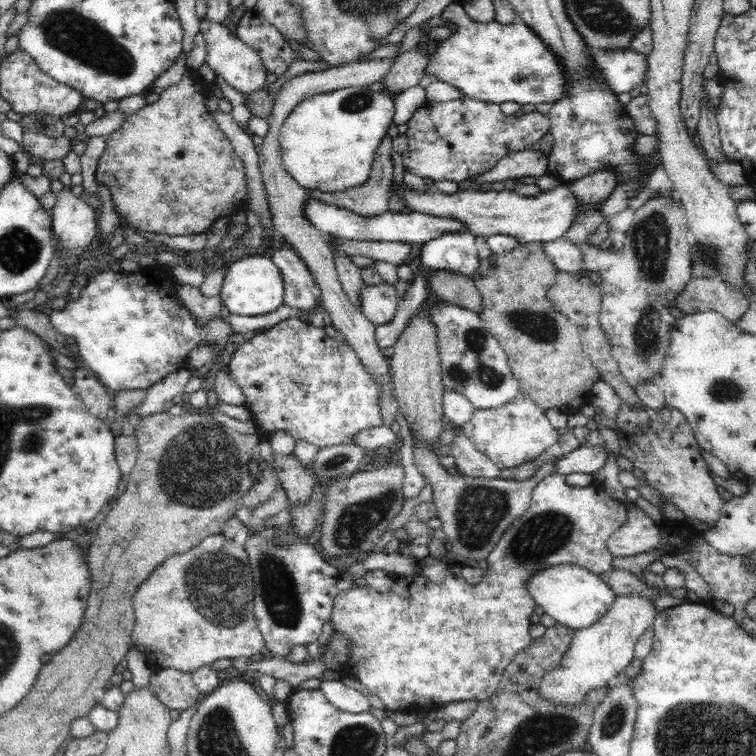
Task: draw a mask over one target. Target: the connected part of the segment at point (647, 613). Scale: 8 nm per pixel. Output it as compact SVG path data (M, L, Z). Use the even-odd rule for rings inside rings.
M640 594L616 596L612 608L608 608L608 612L596 624L574 634L574 640L560 666L544 674L540 682L542 700L572 708L572 704L582 704L582 700L588 698L590 690L604 688L618 672L624 672L624 668L634 660L638 638L654 626L654 620L658 616L654 602L656 600L648 600Z

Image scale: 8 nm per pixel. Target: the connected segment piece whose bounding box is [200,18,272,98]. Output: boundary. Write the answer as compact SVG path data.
M202 18L200 20L200 32L204 34L204 40L206 40L206 48L208 48L208 56L206 56L206 62L210 64L210 68L220 74L228 86L232 86L234 90L238 90L240 94L244 94L244 98L252 92L260 92L264 88L268 88L270 84L270 74L266 72L264 68L264 62L262 58L258 56L258 52L244 44L238 36L230 34L228 28L224 28L222 24L214 24L212 20L208 18Z

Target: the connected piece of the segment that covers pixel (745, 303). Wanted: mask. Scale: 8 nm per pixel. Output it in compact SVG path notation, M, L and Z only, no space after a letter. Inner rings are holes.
M720 276L692 278L684 292L680 292L680 296L674 300L674 306L686 314L712 310L726 316L732 324L738 324L738 320L750 308L750 296L726 284Z

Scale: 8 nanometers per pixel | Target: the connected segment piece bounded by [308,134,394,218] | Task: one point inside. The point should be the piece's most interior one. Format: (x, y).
(370, 200)

